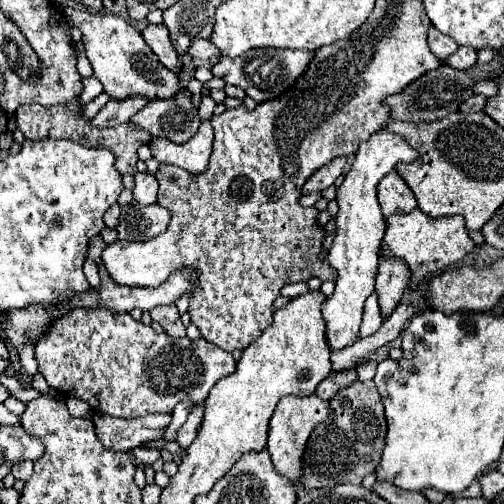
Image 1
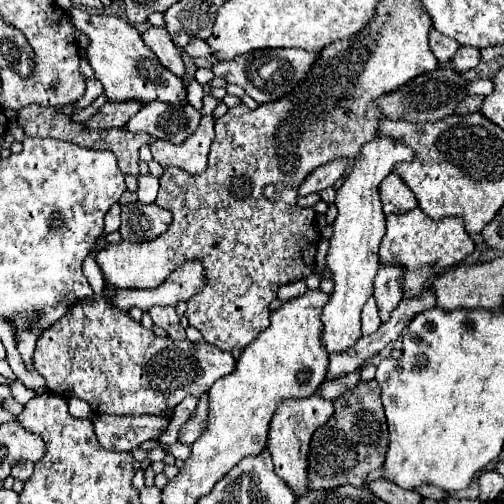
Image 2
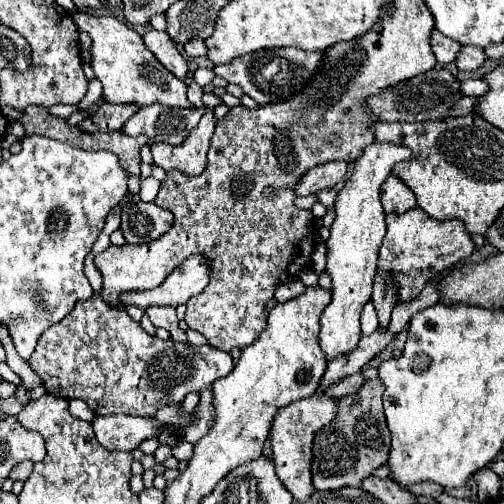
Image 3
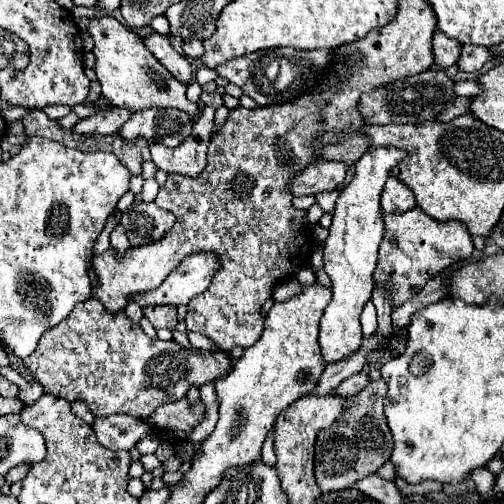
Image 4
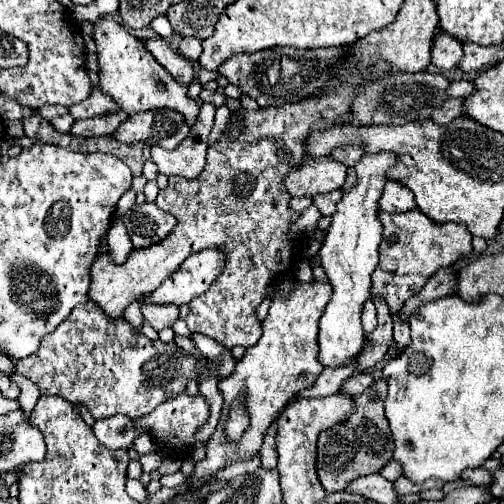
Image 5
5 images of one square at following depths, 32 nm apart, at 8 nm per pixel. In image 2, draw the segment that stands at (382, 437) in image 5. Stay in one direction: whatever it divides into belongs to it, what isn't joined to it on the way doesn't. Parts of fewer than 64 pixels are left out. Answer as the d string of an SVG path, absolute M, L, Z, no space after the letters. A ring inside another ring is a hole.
M374 380L360 382L358 386L342 392L334 400L334 414L330 416L328 424L322 424L312 436L308 452L310 490L336 488L342 484L362 486L368 472L382 466L386 446L388 446L388 426L380 402L380 388ZM382 434L384 434L384 448L382 448Z

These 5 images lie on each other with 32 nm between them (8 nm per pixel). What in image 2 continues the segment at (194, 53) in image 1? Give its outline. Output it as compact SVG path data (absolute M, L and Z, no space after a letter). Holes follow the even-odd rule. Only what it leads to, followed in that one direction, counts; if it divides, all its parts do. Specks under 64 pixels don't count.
M194 38L186 52L192 56L192 58L210 58L212 56L212 48L208 48L208 42L206 40L200 40L200 38Z

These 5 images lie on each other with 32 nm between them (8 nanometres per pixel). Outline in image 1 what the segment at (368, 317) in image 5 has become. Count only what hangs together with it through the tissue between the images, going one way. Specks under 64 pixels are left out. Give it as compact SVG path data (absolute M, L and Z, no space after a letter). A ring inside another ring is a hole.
M374 292L364 306L364 320L362 320L362 328L360 328L360 336L368 336L374 334L382 324L382 314L380 314L380 306L378 306L378 294Z

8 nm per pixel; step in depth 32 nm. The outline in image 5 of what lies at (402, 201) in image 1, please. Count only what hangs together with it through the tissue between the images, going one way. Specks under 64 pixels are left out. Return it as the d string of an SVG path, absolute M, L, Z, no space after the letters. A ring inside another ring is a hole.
M388 180L380 198L380 210L388 214L398 214L398 212L414 210L414 208L416 208L416 202L414 202L412 190L396 180Z

